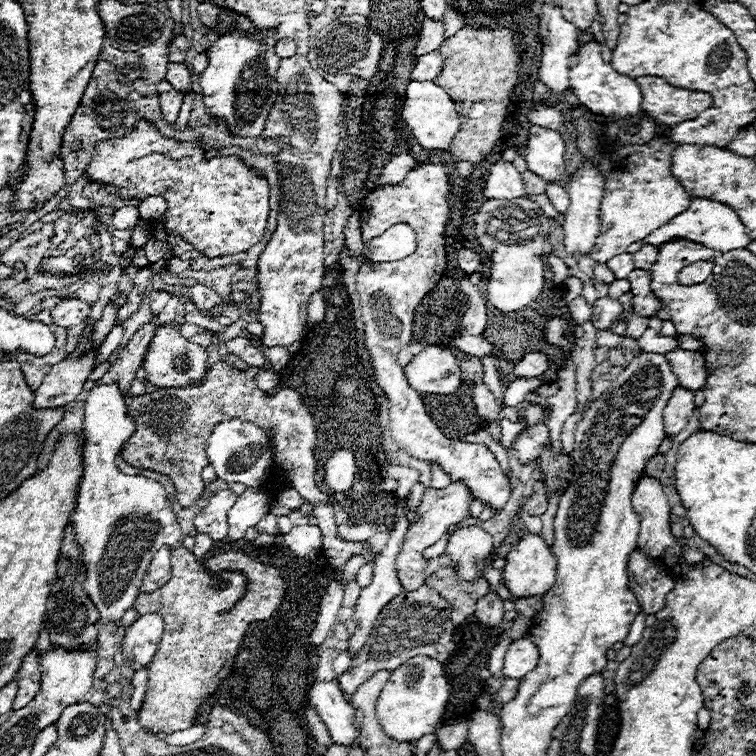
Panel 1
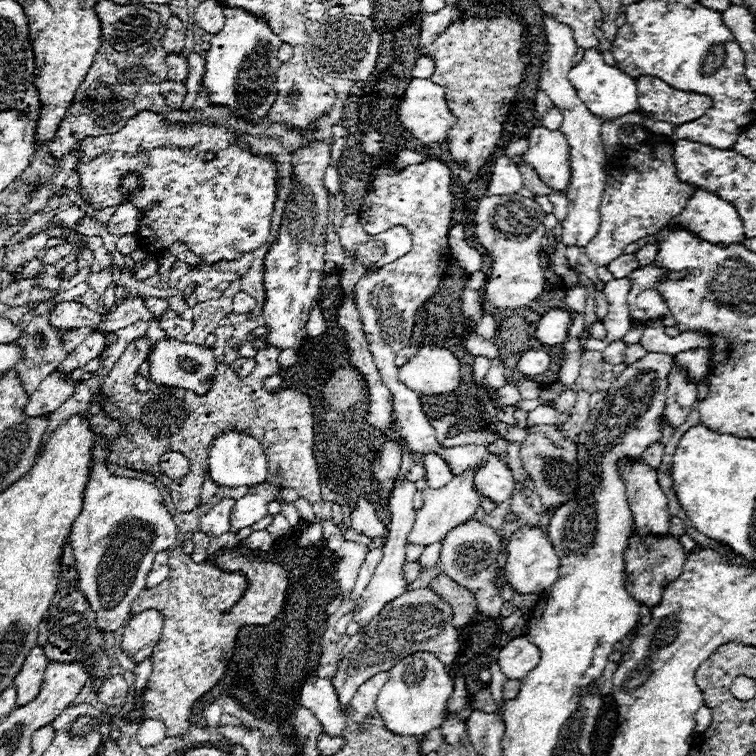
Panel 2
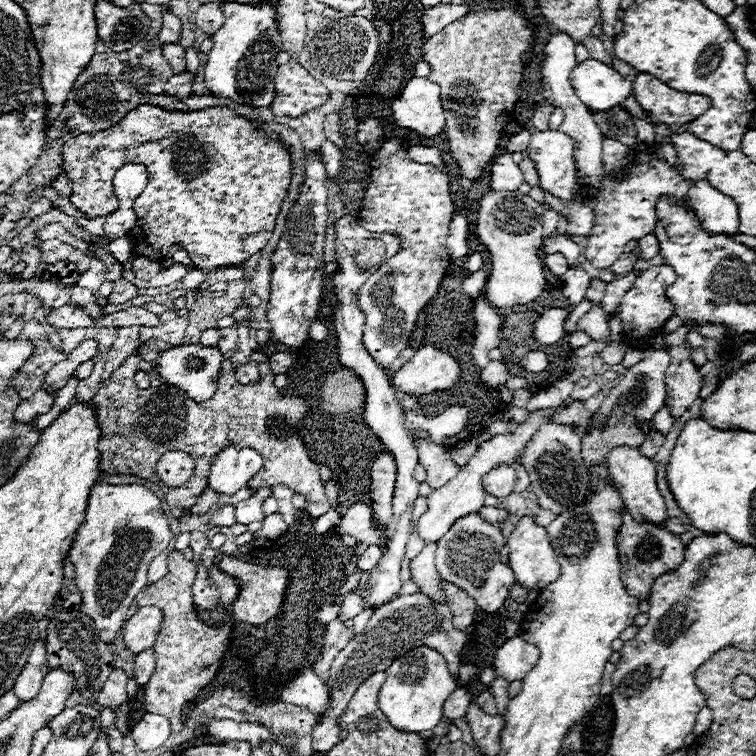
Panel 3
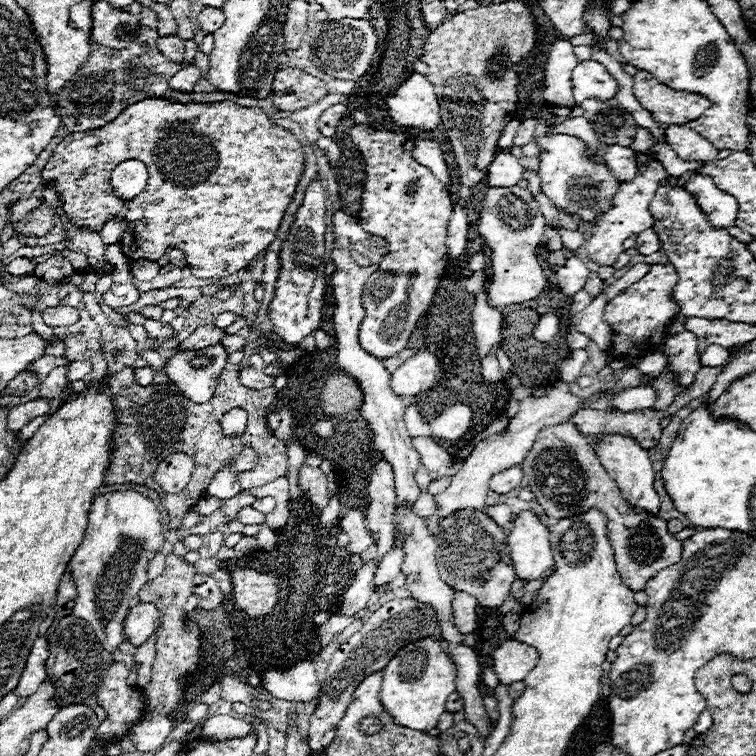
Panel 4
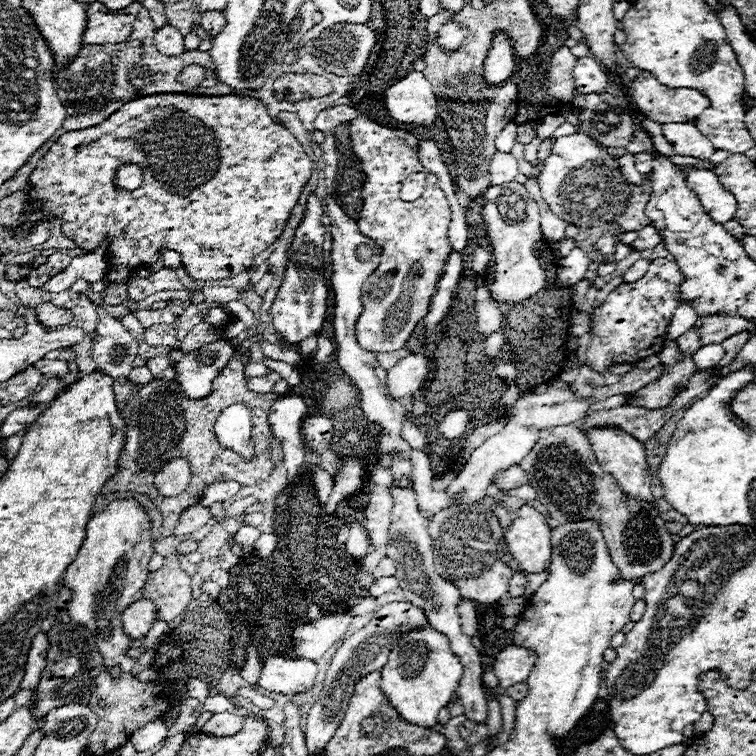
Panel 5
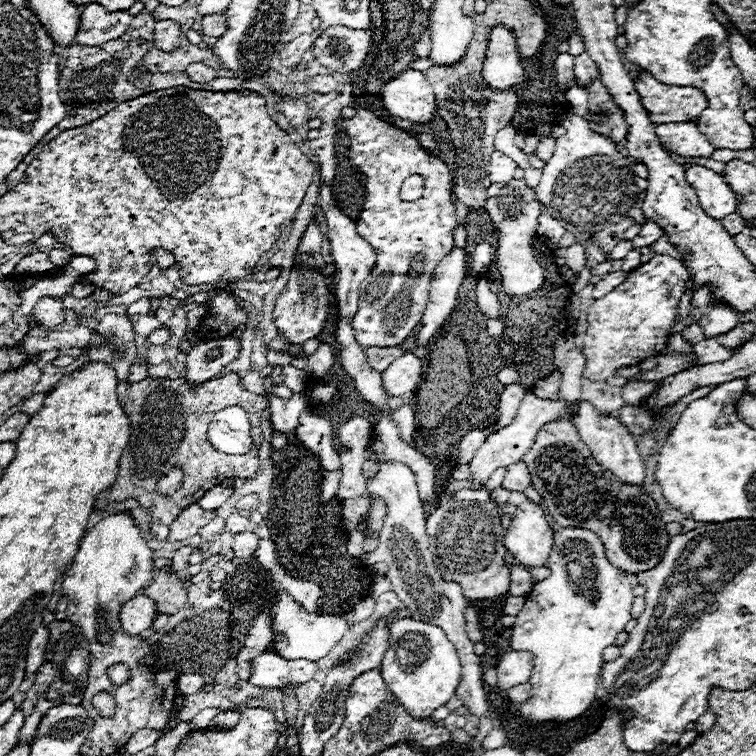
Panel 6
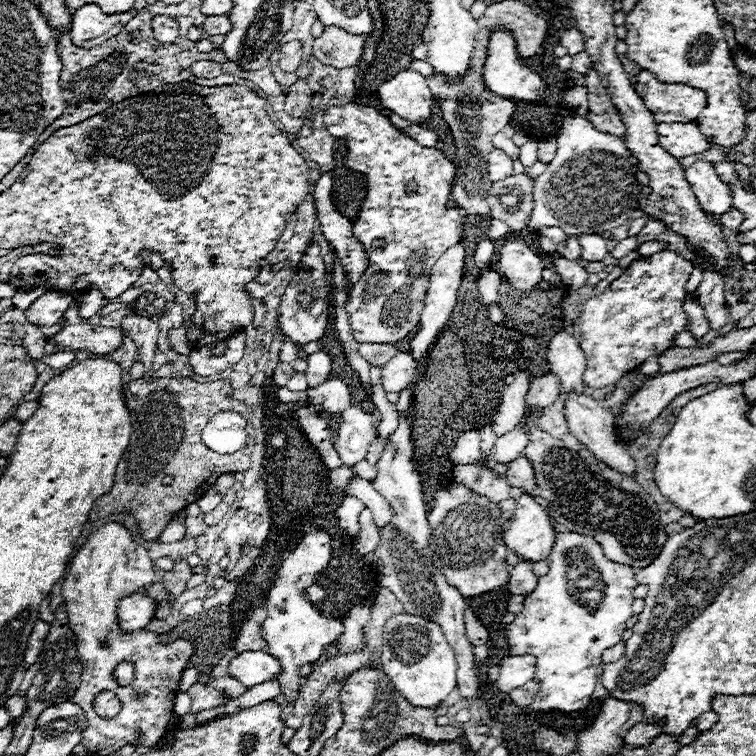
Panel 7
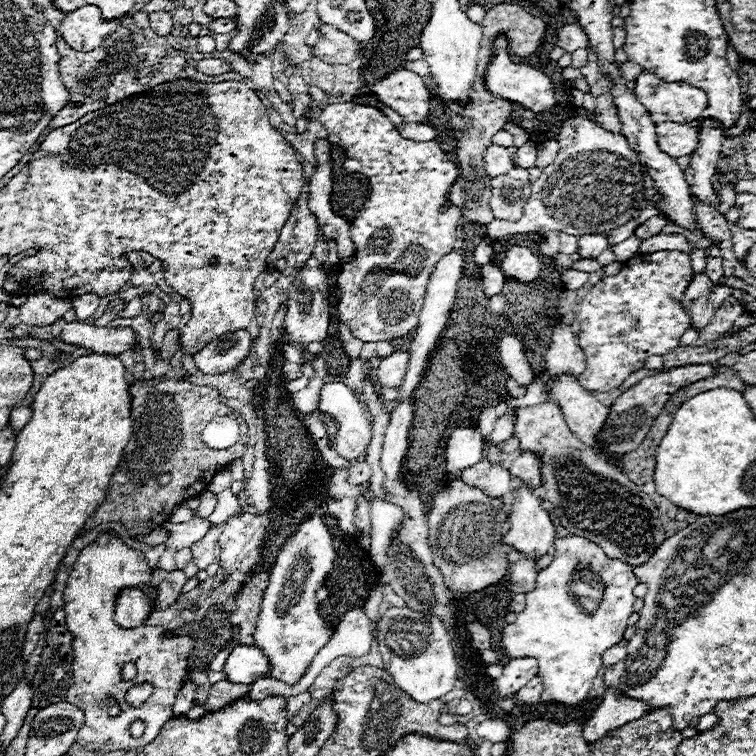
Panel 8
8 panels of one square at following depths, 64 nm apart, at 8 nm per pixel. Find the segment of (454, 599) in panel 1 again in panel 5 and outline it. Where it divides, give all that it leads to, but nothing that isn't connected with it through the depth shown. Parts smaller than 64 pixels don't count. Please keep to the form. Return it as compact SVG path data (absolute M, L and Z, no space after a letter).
M462 600L458 610L460 610L460 622L464 626L464 634L474 638L478 634L478 616L476 616L474 602L472 600Z

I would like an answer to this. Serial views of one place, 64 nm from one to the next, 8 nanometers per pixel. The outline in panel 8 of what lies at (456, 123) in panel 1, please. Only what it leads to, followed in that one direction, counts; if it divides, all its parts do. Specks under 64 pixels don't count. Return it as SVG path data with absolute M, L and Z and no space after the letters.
M392 70L374 84L378 100L396 110L404 122L424 122L430 112L430 92L424 80L406 70Z

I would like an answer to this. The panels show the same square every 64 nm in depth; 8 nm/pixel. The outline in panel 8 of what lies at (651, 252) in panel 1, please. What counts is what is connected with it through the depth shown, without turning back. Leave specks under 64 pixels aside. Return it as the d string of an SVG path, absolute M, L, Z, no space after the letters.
M662 214L652 216L652 218L648 218L642 226L638 226L638 228L636 228L634 236L636 236L636 238L640 238L640 240L646 240L646 238L650 238L650 236L658 234L666 224L668 224L668 218L666 218L666 216L662 216Z

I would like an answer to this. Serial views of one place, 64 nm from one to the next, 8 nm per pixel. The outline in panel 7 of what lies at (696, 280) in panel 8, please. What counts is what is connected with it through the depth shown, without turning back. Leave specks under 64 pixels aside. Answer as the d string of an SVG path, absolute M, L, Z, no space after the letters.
M696 292L694 294L688 294L684 298L684 304L682 304L684 312L688 314L688 330L696 336L696 338L702 338L708 330L708 318L704 314L704 308L698 304L696 300Z

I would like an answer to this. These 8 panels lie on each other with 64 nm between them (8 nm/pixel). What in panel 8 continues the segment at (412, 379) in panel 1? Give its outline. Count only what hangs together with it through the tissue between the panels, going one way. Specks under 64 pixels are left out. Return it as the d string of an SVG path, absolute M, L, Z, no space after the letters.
M392 352L390 356L380 360L378 366L378 382L386 388L396 388L406 376L410 356L406 352Z

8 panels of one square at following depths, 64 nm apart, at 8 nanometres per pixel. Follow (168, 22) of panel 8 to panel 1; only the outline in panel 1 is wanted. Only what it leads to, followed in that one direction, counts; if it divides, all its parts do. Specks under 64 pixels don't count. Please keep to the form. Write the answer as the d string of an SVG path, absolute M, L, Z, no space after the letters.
M168 62L168 74L166 80L172 82L172 86L178 86L180 90L184 90L184 94L188 92L188 84L190 84L190 70L186 64L176 64L176 62Z

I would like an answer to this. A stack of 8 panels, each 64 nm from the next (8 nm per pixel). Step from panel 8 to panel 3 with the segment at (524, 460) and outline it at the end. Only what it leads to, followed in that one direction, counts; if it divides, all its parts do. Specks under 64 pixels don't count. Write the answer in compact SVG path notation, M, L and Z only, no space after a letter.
M500 466L486 474L484 478L484 490L496 498L512 494L516 484L516 470L512 466Z

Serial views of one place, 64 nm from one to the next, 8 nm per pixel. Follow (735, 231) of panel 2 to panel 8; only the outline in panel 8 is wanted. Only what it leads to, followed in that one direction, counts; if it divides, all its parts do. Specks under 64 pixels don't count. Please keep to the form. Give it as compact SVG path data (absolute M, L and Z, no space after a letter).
M714 118L702 120L698 124L698 130L700 130L700 142L698 142L698 148L690 154L686 182L690 184L692 192L698 198L702 198L706 202L714 202L718 206L718 196L712 190L710 178L716 172L718 156L722 152L722 144L726 142L726 134L720 128L720 122Z

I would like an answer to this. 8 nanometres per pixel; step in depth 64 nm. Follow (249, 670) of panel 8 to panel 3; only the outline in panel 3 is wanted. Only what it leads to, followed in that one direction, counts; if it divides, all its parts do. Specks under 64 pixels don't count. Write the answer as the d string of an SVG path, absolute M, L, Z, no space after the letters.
M302 668L298 674L276 686L276 694L280 700L288 704L298 704L310 708L314 714L322 716L328 704L328 688L326 684L314 674L312 668Z

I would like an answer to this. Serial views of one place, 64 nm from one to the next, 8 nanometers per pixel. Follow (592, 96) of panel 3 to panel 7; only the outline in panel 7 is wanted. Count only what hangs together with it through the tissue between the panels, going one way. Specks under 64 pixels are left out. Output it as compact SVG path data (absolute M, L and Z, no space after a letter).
M582 50L582 52L574 54L572 58L574 58L574 60L572 60L572 70L580 72L580 74L586 74L588 66L592 66L592 60L590 60L590 56L588 56L588 52L586 52L586 50Z

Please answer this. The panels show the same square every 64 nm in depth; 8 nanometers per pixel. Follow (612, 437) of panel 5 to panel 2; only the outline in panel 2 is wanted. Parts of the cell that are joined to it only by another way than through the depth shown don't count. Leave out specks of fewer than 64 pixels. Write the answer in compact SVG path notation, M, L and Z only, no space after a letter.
M622 458L618 462L620 476L626 486L628 506L632 510L640 534L668 534L668 500L658 486L656 470L642 460Z

